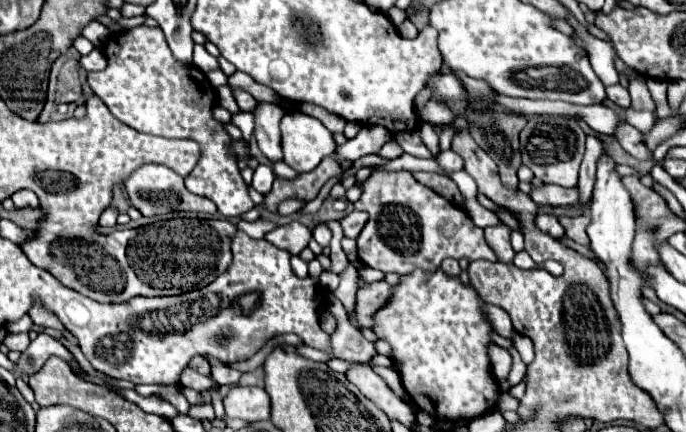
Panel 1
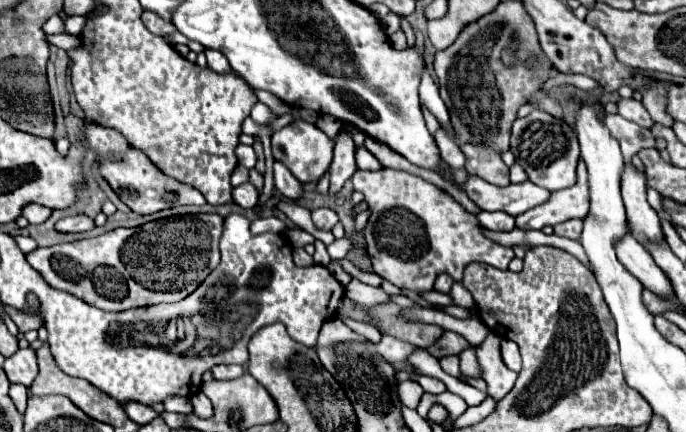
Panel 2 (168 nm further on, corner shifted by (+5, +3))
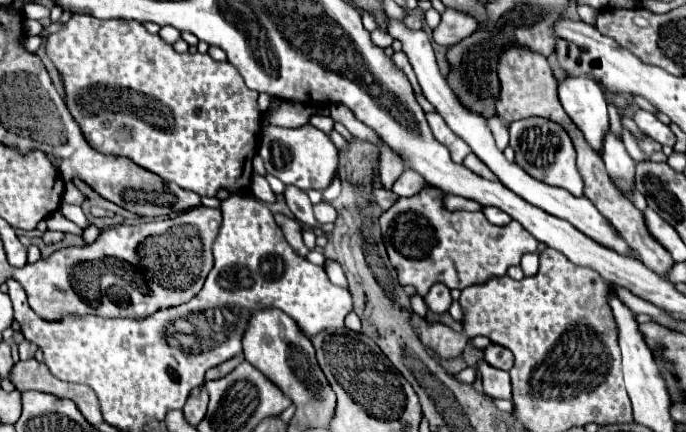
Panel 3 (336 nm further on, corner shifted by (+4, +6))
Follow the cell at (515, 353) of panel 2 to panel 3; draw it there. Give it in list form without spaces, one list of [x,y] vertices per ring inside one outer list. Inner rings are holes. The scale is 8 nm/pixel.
[[[489,345],[485,349],[485,361],[495,367],[495,369],[503,369],[503,371],[509,371],[513,367],[513,353],[509,353],[507,349],[501,349],[497,345]]]

